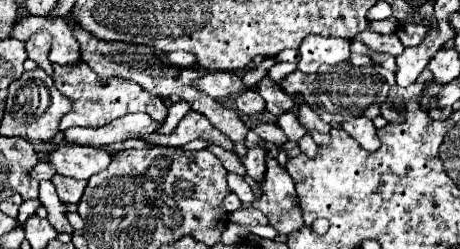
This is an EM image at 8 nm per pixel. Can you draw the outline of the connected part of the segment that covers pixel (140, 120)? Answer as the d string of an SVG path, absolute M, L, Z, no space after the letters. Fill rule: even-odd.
M136 113L136 115L124 115L122 119L116 119L110 125L98 127L98 129L70 127L64 133L64 141L74 145L86 145L86 147L104 147L104 145L120 143L130 137L148 135L156 131L156 127L160 127L160 123L152 121L144 113Z

